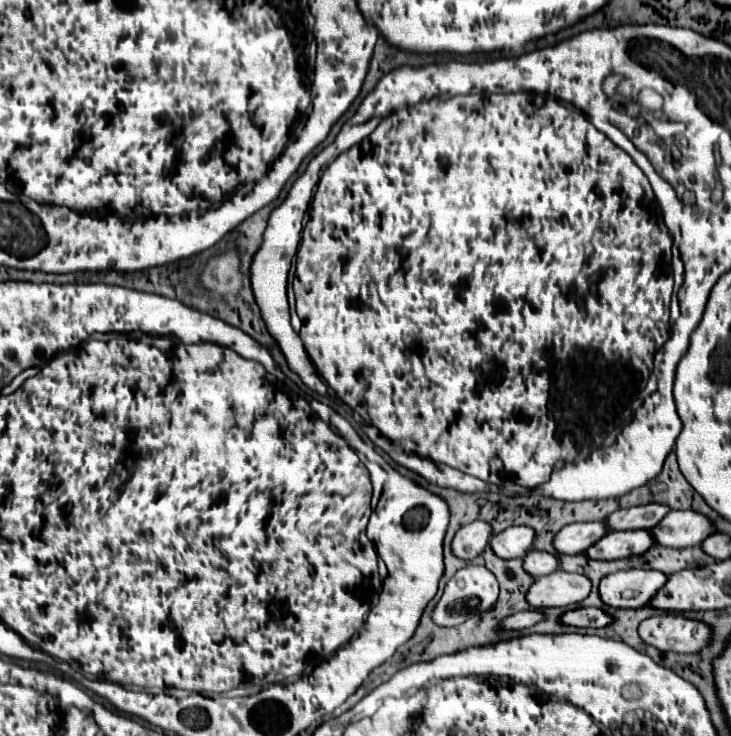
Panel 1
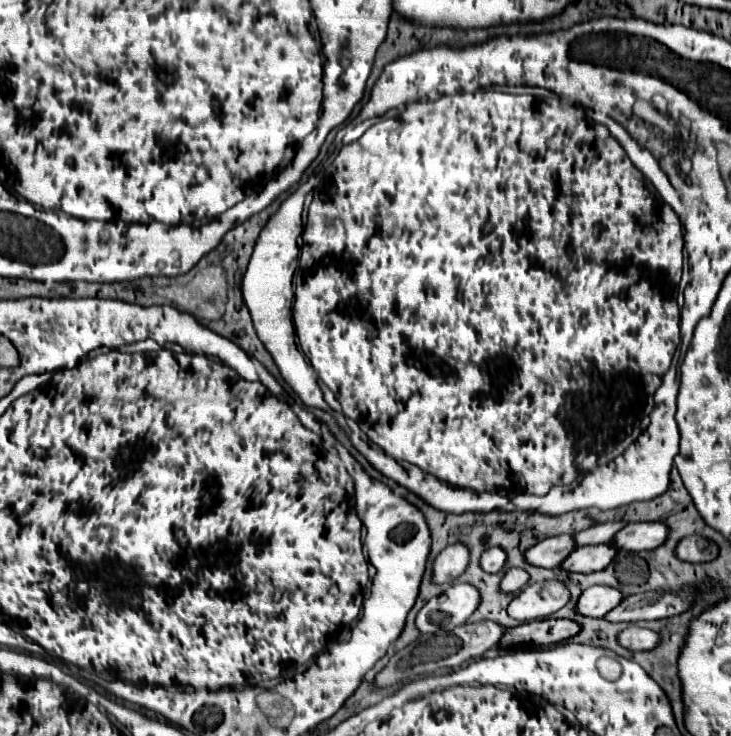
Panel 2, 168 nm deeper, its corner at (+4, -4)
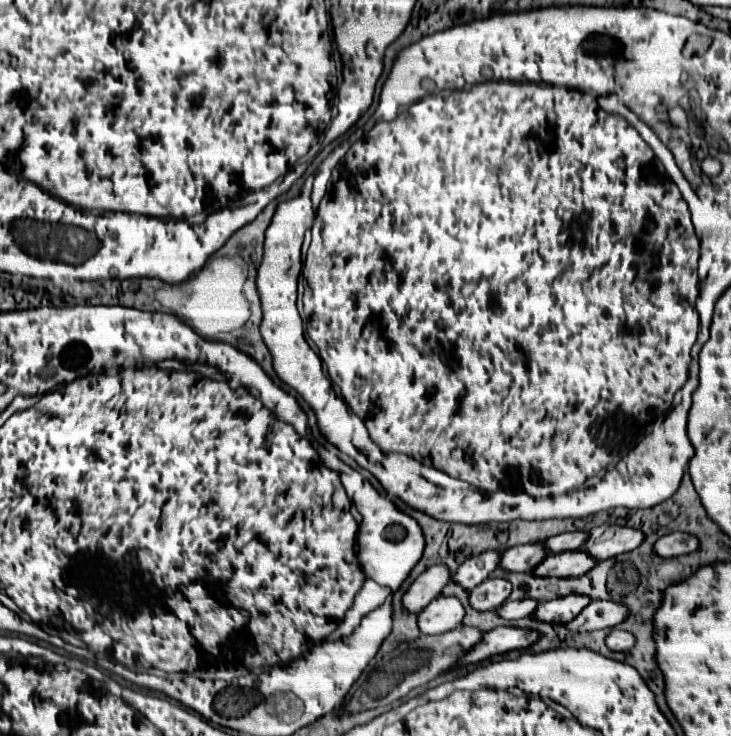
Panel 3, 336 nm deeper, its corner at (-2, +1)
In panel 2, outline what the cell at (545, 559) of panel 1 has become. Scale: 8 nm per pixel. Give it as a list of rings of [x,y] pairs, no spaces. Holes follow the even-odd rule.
[[[509,568],[503,578],[501,590],[503,592],[519,592],[521,588],[527,586],[527,582],[529,582],[529,574],[523,568]]]

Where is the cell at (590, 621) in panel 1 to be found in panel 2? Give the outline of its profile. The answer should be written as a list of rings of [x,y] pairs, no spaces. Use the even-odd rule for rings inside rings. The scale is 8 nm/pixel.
[[[547,618],[547,620],[535,620],[521,624],[517,628],[505,630],[505,636],[501,638],[499,646],[513,648],[517,644],[535,644],[535,646],[547,646],[557,644],[561,640],[573,638],[577,632],[581,632],[581,624],[567,620],[567,618]]]

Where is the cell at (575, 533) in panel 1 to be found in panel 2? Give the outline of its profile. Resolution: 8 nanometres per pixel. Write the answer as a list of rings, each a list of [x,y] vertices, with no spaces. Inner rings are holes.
[[[561,534],[553,538],[545,538],[537,542],[533,548],[525,552],[525,560],[533,566],[543,566],[543,568],[557,568],[561,562],[577,548],[573,536]]]

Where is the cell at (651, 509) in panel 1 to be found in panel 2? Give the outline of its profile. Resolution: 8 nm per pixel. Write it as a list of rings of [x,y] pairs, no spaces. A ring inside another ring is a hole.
[[[603,522],[603,524],[593,524],[591,528],[575,534],[575,544],[579,546],[591,546],[591,544],[609,544],[613,536],[623,530],[627,522]]]

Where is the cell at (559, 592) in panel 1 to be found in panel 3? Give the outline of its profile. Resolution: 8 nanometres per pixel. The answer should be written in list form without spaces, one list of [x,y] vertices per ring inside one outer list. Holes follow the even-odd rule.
[[[523,599],[523,601],[505,601],[499,609],[497,609],[497,615],[501,619],[521,619],[521,617],[527,617],[531,615],[531,611],[535,611],[537,603],[531,601],[531,599]]]

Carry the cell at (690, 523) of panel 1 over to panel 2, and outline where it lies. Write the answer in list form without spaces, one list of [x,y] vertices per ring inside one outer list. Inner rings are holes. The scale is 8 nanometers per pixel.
[[[633,522],[627,524],[625,530],[621,530],[613,538],[613,546],[631,552],[653,550],[665,544],[667,536],[669,536],[669,528],[661,522]]]

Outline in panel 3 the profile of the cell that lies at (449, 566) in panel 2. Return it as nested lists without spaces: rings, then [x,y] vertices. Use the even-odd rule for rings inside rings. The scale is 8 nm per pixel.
[[[439,565],[429,567],[423,575],[419,575],[411,587],[405,591],[401,603],[407,613],[421,613],[449,583],[449,569],[443,569]]]

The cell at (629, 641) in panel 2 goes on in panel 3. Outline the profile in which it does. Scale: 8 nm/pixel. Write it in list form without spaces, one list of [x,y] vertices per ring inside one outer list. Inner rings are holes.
[[[613,629],[605,639],[605,643],[611,651],[629,651],[635,645],[633,641],[635,641],[633,635],[627,631],[621,631],[621,629]]]

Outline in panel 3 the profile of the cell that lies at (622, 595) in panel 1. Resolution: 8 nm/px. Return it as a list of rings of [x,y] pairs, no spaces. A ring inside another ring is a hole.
[[[567,595],[567,597],[555,599],[555,601],[539,603],[539,607],[531,613],[531,617],[535,621],[543,621],[543,623],[567,623],[575,615],[579,615],[579,611],[587,603],[591,603],[591,599],[587,599],[585,595]]]

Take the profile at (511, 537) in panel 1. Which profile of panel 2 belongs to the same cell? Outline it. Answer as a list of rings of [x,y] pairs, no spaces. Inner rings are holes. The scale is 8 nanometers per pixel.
[[[499,546],[487,548],[481,556],[481,568],[485,568],[485,572],[499,572],[505,566],[507,554],[505,550],[501,550]]]

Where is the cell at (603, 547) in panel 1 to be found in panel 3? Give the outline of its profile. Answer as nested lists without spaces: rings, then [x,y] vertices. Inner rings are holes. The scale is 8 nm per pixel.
[[[563,551],[563,555],[547,555],[531,573],[535,577],[581,577],[593,565],[593,559],[581,551]]]

